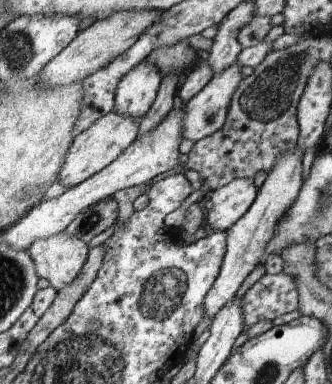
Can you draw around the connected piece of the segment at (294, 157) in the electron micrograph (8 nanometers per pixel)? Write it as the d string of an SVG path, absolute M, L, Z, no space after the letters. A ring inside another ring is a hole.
M299 144L278 156L274 167L267 173L251 208L226 230L226 251L220 266L220 275L204 298L204 316L213 320L218 310L239 290L249 273L260 264L264 250L274 233L276 222L297 198L303 182L302 150Z

